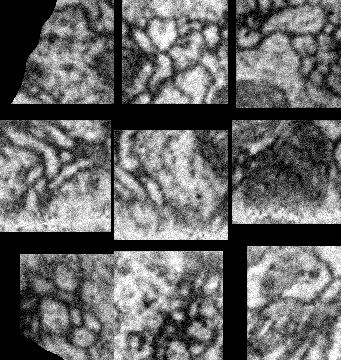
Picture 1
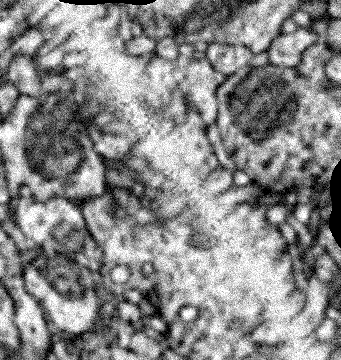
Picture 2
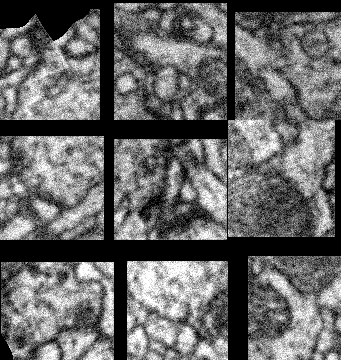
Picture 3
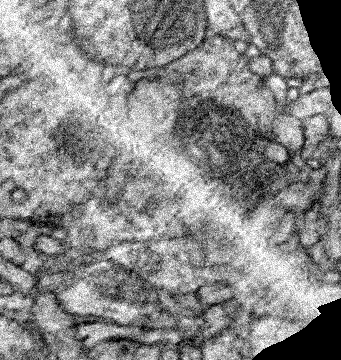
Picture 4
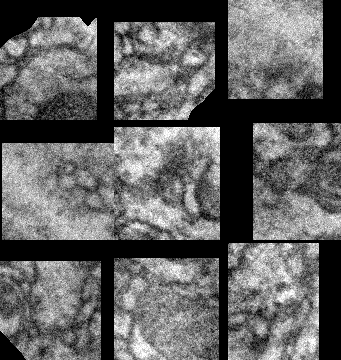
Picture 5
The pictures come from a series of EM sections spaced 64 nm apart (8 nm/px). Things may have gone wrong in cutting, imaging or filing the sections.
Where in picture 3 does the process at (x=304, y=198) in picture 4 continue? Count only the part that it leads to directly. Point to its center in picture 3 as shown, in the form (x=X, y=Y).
(x=340, y=294)

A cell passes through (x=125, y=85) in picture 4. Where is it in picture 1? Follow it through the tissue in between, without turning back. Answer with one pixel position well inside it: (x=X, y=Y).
(x=152, y=188)

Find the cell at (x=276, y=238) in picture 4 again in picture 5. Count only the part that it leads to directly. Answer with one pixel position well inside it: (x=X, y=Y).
(x=120, y=325)

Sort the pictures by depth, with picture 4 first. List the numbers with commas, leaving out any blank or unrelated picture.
4, 2, 1, 3, 5

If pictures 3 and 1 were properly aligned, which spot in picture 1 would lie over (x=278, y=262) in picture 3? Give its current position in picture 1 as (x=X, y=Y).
(x=269, y=158)

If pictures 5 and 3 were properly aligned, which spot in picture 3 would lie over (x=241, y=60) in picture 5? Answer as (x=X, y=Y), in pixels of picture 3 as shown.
(x=121, y=152)

